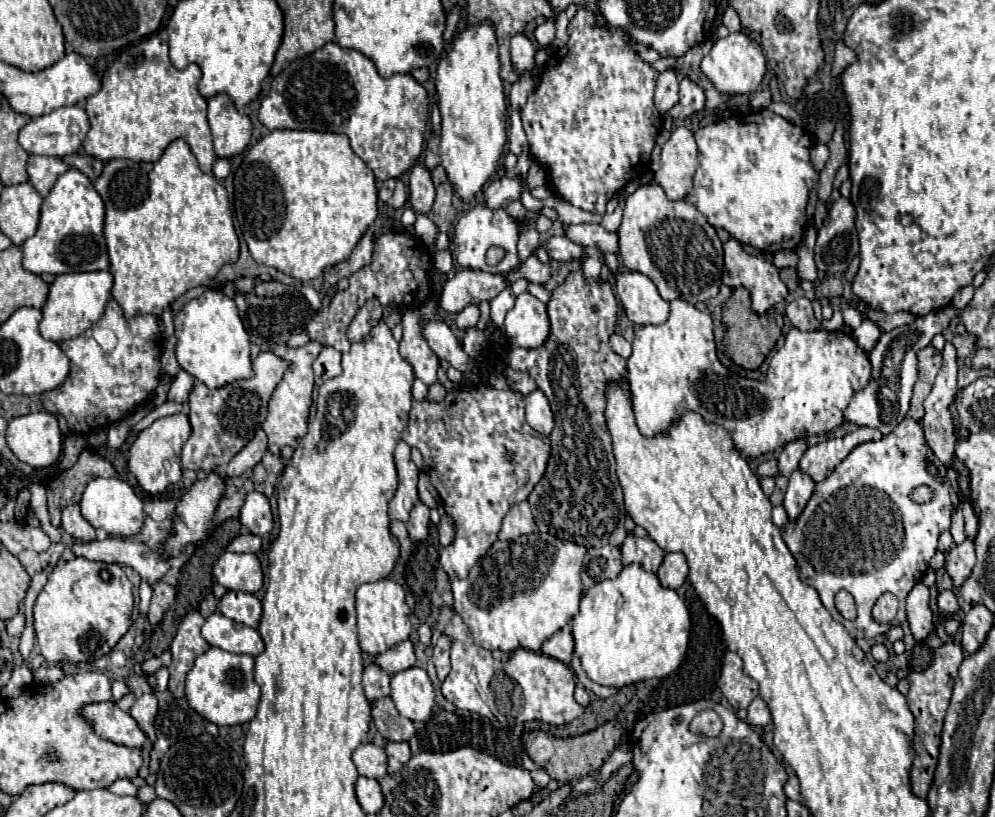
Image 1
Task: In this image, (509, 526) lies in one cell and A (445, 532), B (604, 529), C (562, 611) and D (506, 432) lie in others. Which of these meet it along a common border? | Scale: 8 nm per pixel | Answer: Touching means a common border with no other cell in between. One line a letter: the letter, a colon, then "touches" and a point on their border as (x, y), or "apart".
A: apart
B: touches (532, 514)
C: touches (517, 537)
D: touches (506, 514)

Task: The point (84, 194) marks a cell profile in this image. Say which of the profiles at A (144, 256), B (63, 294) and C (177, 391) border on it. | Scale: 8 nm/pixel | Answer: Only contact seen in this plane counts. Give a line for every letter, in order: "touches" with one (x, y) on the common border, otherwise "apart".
A: touches (103, 224)
B: touches (83, 271)
C: apart

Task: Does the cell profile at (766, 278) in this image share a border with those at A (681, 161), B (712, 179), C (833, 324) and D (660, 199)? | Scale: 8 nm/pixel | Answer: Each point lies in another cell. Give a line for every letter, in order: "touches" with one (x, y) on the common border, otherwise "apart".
A: apart
B: touches (737, 239)
C: apart
D: touches (723, 264)

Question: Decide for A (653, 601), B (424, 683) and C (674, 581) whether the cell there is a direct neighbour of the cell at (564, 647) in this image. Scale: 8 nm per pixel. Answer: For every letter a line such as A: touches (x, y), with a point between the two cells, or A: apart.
A: touches (574, 642)
B: apart
C: apart

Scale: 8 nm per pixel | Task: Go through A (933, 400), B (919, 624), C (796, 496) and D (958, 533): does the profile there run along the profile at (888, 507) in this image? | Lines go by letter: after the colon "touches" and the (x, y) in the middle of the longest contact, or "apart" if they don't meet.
A: touches (926, 442)
B: touches (906, 598)
C: touches (805, 505)
D: touches (951, 516)

